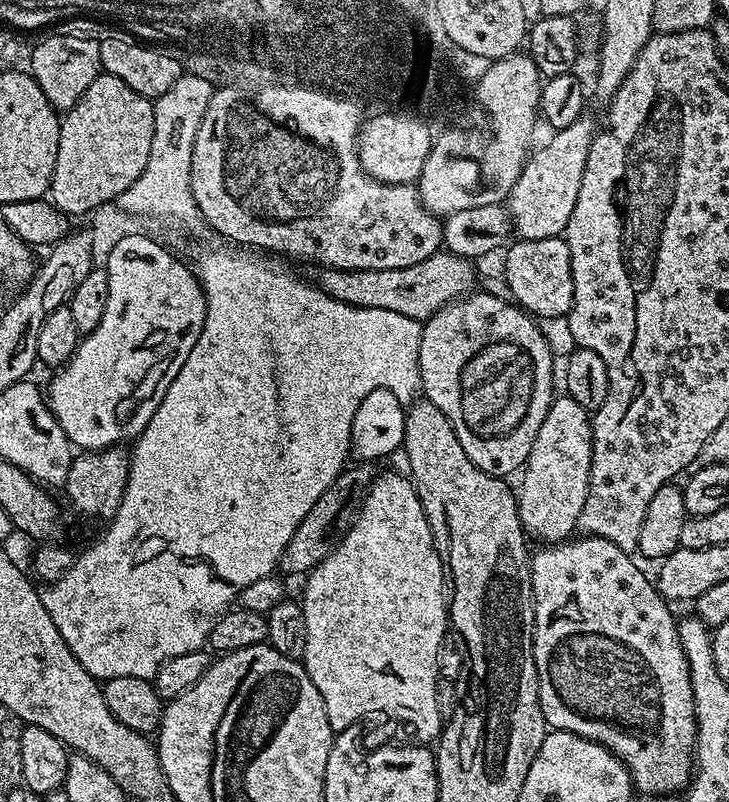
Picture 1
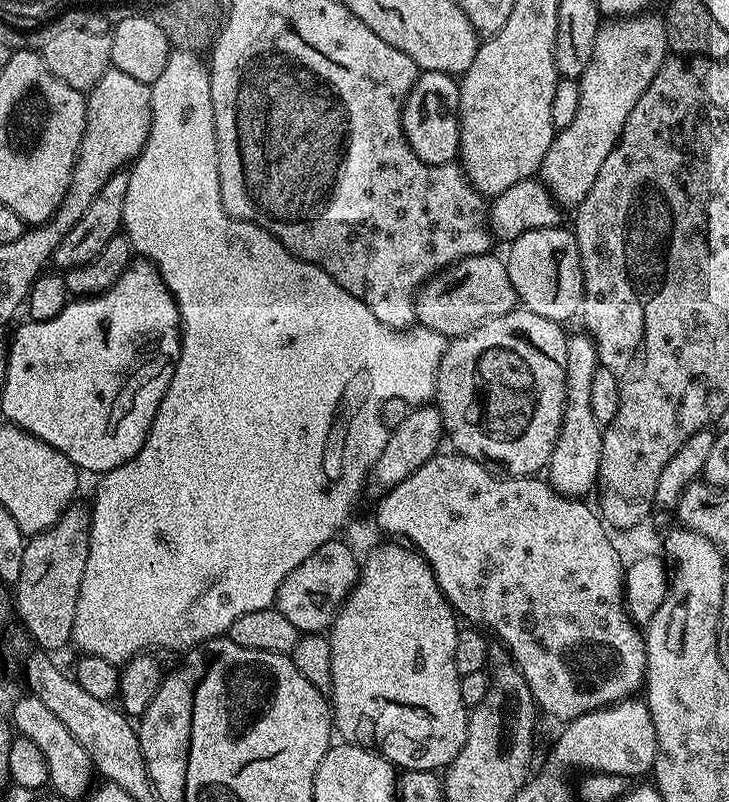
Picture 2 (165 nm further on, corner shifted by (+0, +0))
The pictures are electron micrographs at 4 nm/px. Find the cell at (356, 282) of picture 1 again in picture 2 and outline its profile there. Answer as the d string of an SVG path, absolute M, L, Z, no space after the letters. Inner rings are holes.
M496 254L486 256L471 256L465 260L459 260L451 268L432 277L427 284L416 293L416 318L423 327L437 332L441 338L455 338L464 336L470 330L482 326L484 322L492 318L498 318L504 314L510 314L518 306L514 286L510 286L510 274L507 263L500 260Z

